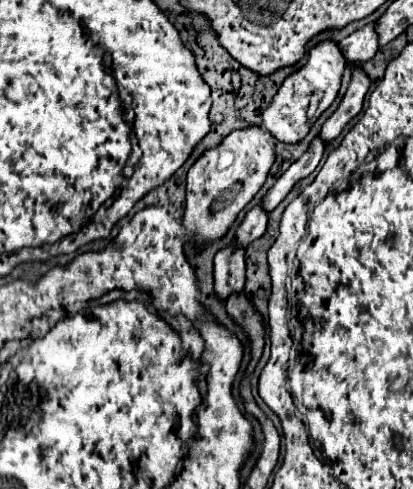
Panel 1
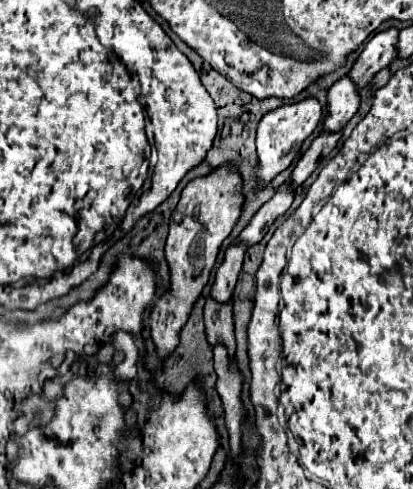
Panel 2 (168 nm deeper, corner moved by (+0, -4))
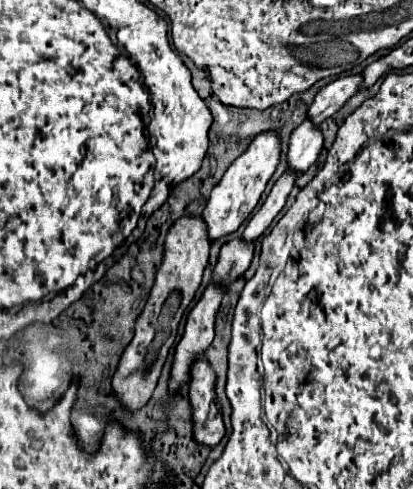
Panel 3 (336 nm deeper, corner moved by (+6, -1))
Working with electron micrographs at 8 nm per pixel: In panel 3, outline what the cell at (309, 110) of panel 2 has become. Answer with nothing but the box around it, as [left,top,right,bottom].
[202,131,280,241]

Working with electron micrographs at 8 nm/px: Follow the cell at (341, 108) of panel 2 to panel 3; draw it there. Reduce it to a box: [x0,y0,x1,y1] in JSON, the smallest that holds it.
[286,121,324,173]

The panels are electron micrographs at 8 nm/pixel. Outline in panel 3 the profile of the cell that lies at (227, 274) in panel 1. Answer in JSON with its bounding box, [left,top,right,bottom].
[188,359,224,447]

